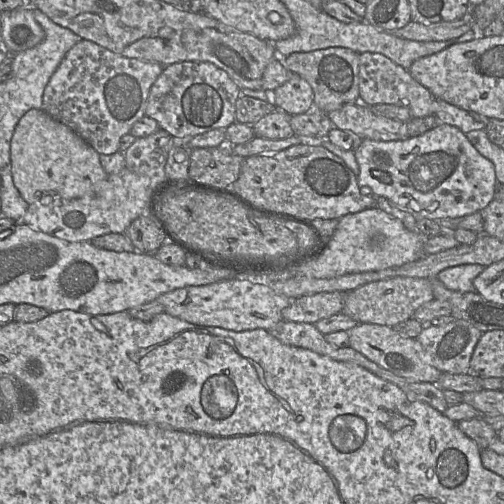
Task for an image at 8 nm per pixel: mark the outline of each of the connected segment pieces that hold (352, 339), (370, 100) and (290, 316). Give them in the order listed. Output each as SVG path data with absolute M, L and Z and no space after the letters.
M366 323L358 324L348 332L350 347L397 376L411 378L418 382L435 383L443 374L428 362L417 338L404 337L393 327Z
M379 53L359 54L359 101L366 106L394 104L407 107L412 118L434 116L437 101L422 84L417 82L402 66Z
M322 292L291 300L282 312L283 321L316 324L341 313L347 292Z

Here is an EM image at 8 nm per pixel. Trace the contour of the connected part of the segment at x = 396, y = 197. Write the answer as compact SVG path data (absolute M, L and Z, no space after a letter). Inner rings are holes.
M438 123L433 129L420 136L409 137L403 140L376 141L368 138L362 138L360 146L354 150L354 154L359 166L357 181L361 193L364 195L372 194L375 197L384 197L398 208L409 212L416 220L425 218L432 220L451 220L458 217L463 217L481 211L494 200L494 188L497 184L494 164L476 150L476 148L468 140L465 133L463 133L457 127L449 124ZM378 170L383 170L387 175L389 175L390 183L385 183L381 180L382 178L377 175Z

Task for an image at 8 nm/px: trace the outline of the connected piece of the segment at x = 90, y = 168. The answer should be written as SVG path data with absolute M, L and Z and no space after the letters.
M30 109L18 121L10 143L10 167L15 187L22 198L32 204L43 194L57 194L61 199L81 198L101 190L108 174L100 163L100 154L67 125L41 109Z

